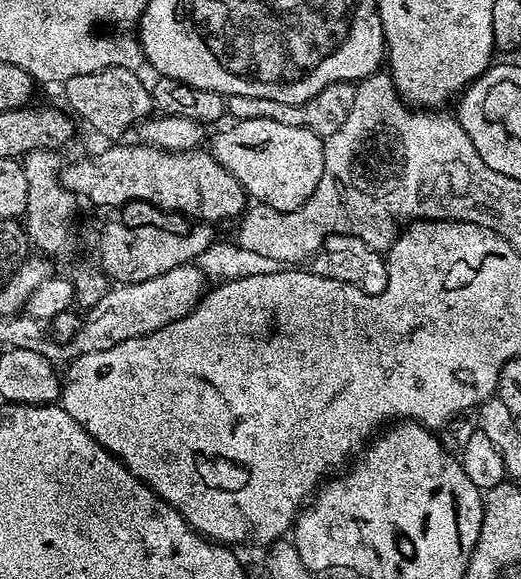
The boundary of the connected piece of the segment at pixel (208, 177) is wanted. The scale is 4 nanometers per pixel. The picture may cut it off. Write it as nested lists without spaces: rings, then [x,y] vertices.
[[[112,144],[109,150],[93,158],[61,165],[60,183],[72,194],[89,198],[96,206],[124,206],[127,202],[149,202],[160,210],[177,210],[188,218],[204,224],[217,224],[227,218],[239,219],[246,209],[242,184],[218,164],[204,148],[195,150],[163,150],[153,146]]]

